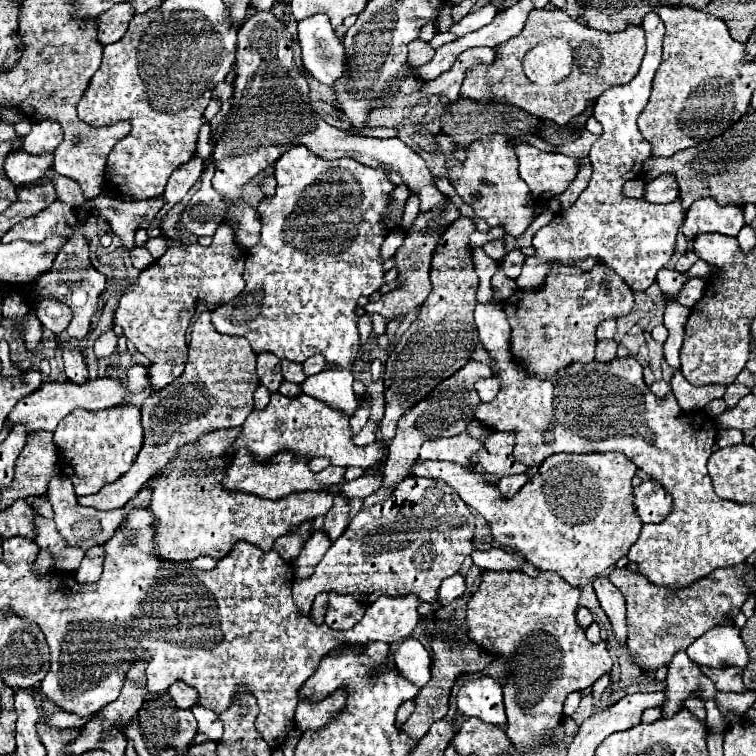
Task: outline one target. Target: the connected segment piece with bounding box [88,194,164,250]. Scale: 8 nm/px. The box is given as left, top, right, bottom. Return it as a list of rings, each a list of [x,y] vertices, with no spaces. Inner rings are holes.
[[[98,196],[88,202],[88,208],[92,210],[96,204],[96,214],[108,220],[116,232],[116,236],[122,238],[124,246],[128,250],[134,250],[134,234],[138,224],[154,220],[154,216],[162,210],[164,198],[150,198],[150,200],[138,200],[138,202],[126,202],[120,198],[108,198],[108,196]]]

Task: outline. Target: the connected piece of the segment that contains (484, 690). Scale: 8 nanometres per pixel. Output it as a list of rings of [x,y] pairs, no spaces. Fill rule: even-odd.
[[[478,676],[460,690],[458,710],[494,726],[506,724],[502,688],[488,676]]]

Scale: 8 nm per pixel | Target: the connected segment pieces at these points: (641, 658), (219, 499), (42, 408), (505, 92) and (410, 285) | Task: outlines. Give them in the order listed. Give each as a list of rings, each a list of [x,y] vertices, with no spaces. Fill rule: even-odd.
[[[740,564],[736,568],[720,568],[712,576],[706,576],[704,580],[698,580],[680,592],[670,592],[668,588],[656,588],[638,572],[630,572],[628,568],[614,568],[610,572],[610,582],[624,594],[626,600],[626,644],[636,664],[648,672],[656,672],[660,666],[670,664],[672,656],[680,648],[686,650],[710,628],[718,624],[734,624],[736,614],[750,596],[750,588],[744,582],[744,572],[748,572],[748,564]]]
[[[240,426],[222,428],[202,434],[196,442],[186,444],[150,482],[150,508],[160,520],[156,530],[156,554],[168,560],[194,560],[198,556],[224,558],[240,540],[258,546],[264,552],[272,550],[276,538],[284,536],[292,526],[306,520],[326,516],[332,508],[332,490],[294,492],[280,500],[266,500],[248,492],[228,492],[222,486],[228,468],[226,454],[234,446]]]
[[[134,364],[126,370],[126,382],[114,380],[110,376],[88,380],[86,384],[74,384],[74,382],[50,382],[46,380],[36,392],[24,396],[8,414],[6,424],[12,428],[14,424],[24,424],[26,432],[36,432],[36,430],[50,430],[54,432],[58,422],[68,416],[74,408],[84,408],[84,410],[102,410],[108,406],[122,404],[128,394],[138,394],[144,392],[150,386],[148,380],[148,370],[140,364]]]
[[[546,4],[530,12],[524,30],[496,46],[492,64],[472,66],[460,88],[460,98],[478,104],[510,104],[524,112],[552,120],[560,126],[582,114],[606,88],[628,84],[644,56],[644,30],[628,26],[624,32],[608,34],[572,20],[562,10]]]
[[[448,202],[448,208],[440,208],[440,212],[426,212],[426,214],[418,214],[412,230],[406,234],[404,238],[404,244],[402,248],[396,252],[396,268],[400,270],[400,280],[404,280],[404,286],[388,292],[386,296],[382,296],[378,302],[372,302],[368,304],[364,310],[368,314],[372,312],[378,312],[386,318],[400,318],[408,312],[412,312],[414,308],[422,306],[426,296],[430,294],[430,260],[432,260],[432,254],[434,254],[434,244],[438,244],[438,238],[440,234],[444,232],[444,228],[448,228],[448,224],[452,224],[456,218],[460,218],[460,212],[458,208]]]

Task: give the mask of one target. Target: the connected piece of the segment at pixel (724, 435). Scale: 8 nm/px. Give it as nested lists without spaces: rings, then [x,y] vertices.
[[[720,430],[720,432],[718,432],[716,444],[718,444],[720,448],[724,448],[724,446],[734,446],[734,444],[738,444],[738,442],[742,442],[742,432],[736,432],[736,430]]]

